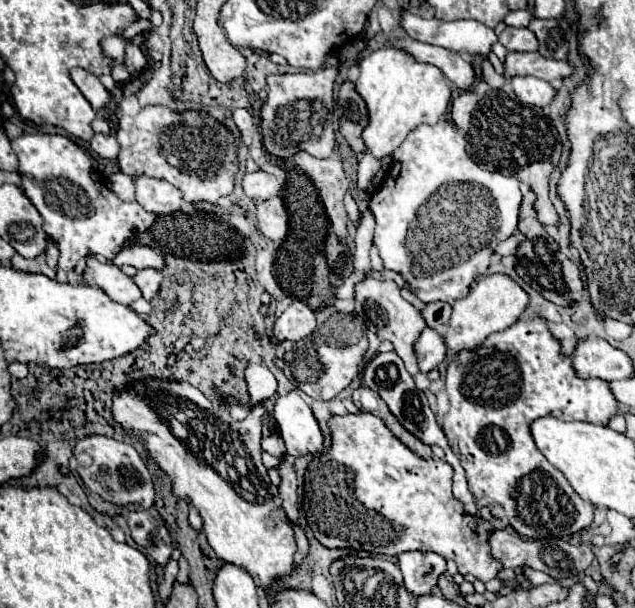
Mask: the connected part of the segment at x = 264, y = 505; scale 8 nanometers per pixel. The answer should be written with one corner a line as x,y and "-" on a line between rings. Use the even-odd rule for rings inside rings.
137,379
127,383
127,391
115,389
113,391
113,407
111,415
113,421
127,433
135,435
145,449
149,451
151,459
157,463
157,467
171,479
171,491
177,499
185,499
189,505
199,509
199,515
203,519
203,533
207,537
207,543
213,547
219,559
235,563
245,567
251,575
259,577
259,585
267,589
277,577
289,575
293,571
293,555
297,551
293,531
287,525
287,515
281,507
281,499
277,493
277,487
269,481
265,465
259,461
261,457
261,427
263,427
263,417
267,413
267,407
263,403
255,405
249,413
247,419
243,421
233,421
229,411
223,407
215,407
199,389
189,385
187,381
171,381
171,379
-
237,441
245,441
245,447
239,447
-
227,445
237,449
245,449
245,453
251,457
253,465
257,467
257,477
261,483
261,493
257,493
255,501
247,501
241,497
231,483
227,483
215,469
215,463
219,461
217,457
227,451

